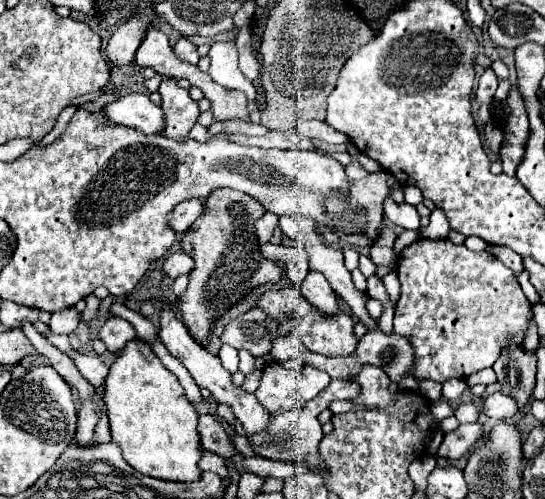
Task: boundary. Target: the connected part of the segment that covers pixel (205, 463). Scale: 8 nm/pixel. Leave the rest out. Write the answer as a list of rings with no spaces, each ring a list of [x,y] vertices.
[[[203,452],[201,462],[199,462],[199,468],[201,468],[201,472],[215,472],[215,474],[219,474],[219,476],[225,478],[225,480],[229,478],[229,474],[227,474],[227,470],[225,470],[223,458],[215,456],[213,452]]]

